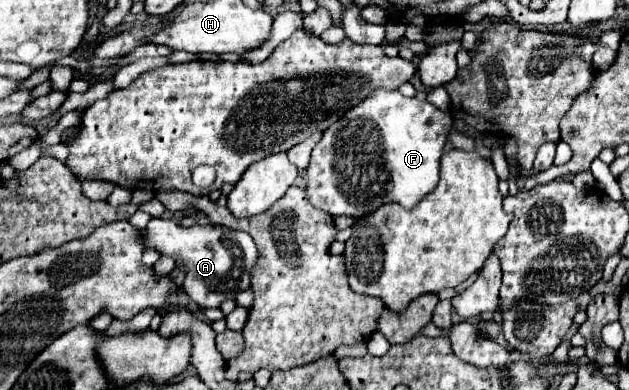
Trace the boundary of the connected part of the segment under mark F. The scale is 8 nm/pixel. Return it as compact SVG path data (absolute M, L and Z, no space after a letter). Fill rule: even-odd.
M374 91L370 99L362 105L350 109L338 123L330 125L322 139L312 149L310 165L304 171L308 201L332 217L366 217L386 203L398 203L404 209L414 209L426 195L434 191L440 179L440 159L444 155L444 145L452 129L452 115L440 111L428 101L408 99L400 91Z

